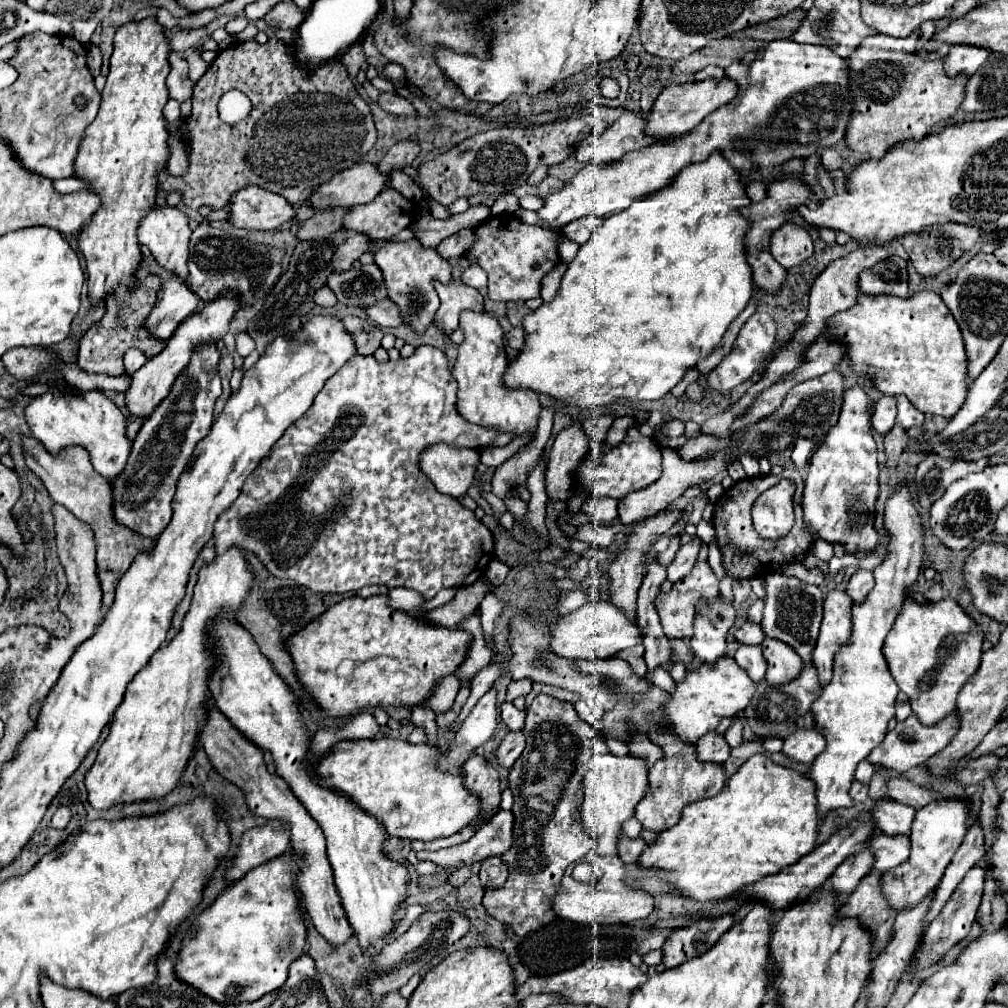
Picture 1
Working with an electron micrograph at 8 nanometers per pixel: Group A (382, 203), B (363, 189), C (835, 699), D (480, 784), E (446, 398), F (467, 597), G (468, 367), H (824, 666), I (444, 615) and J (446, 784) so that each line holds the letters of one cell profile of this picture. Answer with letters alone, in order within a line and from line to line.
A
B
C
D
E
F I
G
H
J

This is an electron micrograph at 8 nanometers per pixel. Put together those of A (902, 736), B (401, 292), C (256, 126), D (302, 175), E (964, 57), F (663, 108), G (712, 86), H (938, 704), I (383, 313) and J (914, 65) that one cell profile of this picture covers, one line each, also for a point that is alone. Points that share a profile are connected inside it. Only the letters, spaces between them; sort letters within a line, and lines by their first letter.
A
B
C D
E
F G
H
I
J

